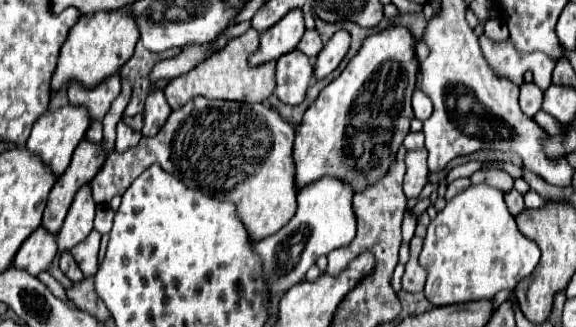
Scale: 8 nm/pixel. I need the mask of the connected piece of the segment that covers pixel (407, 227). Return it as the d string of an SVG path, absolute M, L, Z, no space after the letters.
M406 215L404 223L402 223L402 239L404 239L404 243L410 243L410 239L414 237L414 229L416 229L416 217Z

